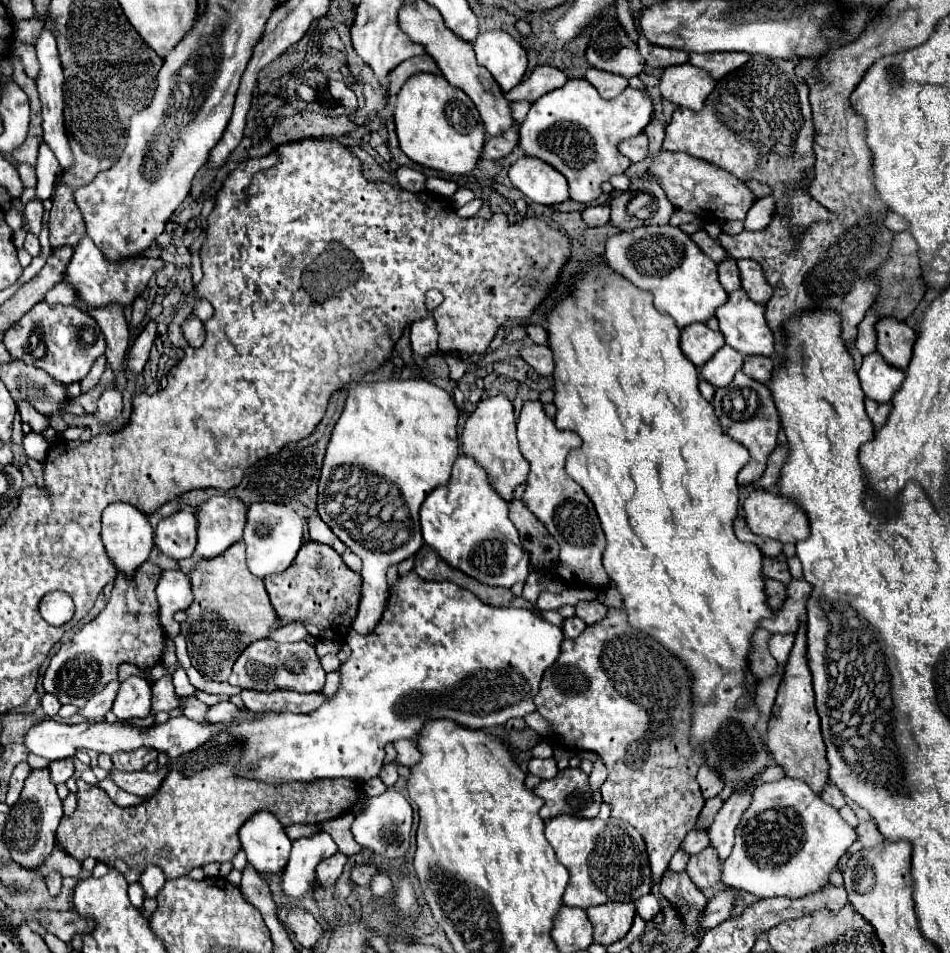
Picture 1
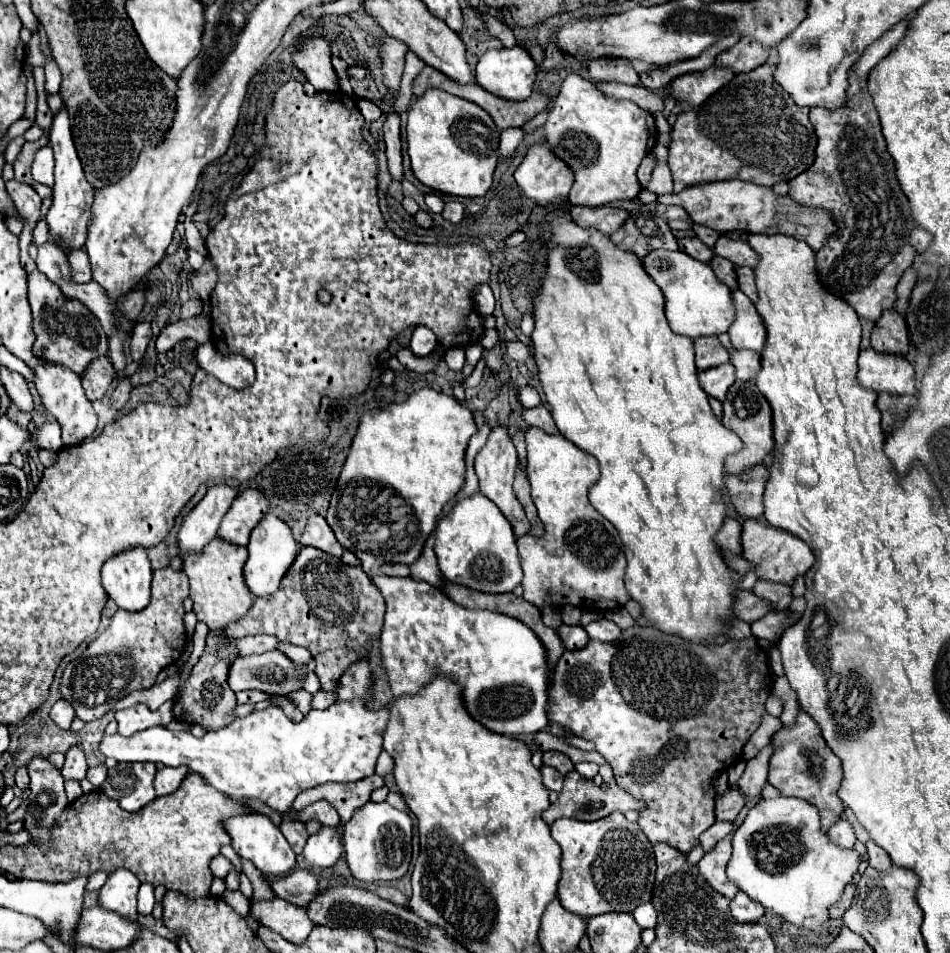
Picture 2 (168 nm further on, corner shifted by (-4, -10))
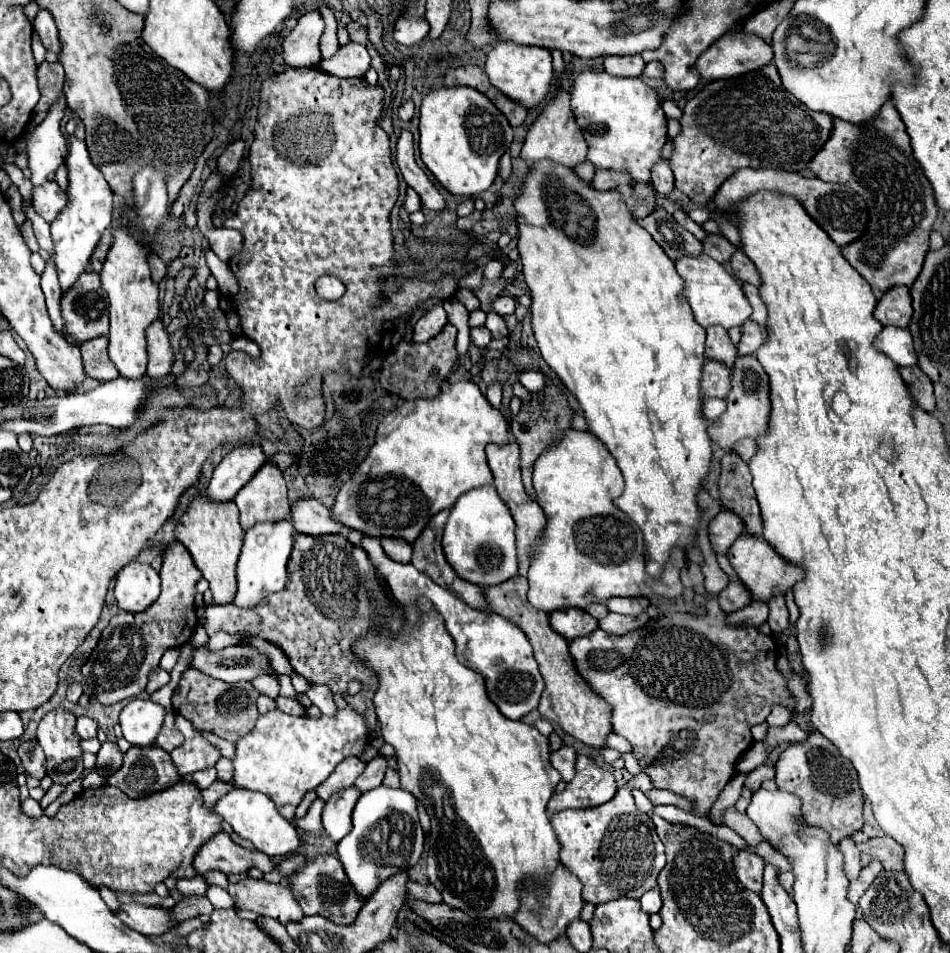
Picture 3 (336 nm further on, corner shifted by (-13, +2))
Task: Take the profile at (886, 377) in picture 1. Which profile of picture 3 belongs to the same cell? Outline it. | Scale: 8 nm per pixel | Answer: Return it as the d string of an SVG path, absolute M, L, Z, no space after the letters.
M883 327L883 331L875 339L875 345L901 367L917 365L917 357L915 357L913 339L911 339L909 329Z

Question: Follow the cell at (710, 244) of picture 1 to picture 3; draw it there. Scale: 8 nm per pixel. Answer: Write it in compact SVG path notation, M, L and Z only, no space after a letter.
M677 209L675 213L673 213L673 217L677 219L677 223L679 225L683 225L687 231L691 231L699 241L703 241L703 237L707 237L707 233L701 229L701 225L697 225L685 211L681 211L681 209Z

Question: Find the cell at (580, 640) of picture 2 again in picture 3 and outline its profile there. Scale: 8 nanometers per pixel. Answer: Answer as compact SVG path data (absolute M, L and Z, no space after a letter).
M559 609L549 613L549 623L553 631L563 635L567 641L589 635L599 629L599 621L583 609Z

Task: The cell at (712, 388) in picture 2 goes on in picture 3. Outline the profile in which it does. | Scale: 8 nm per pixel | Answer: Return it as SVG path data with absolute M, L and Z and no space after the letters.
M719 361L703 363L703 379L701 379L701 395L703 397L727 397L729 385L729 367Z

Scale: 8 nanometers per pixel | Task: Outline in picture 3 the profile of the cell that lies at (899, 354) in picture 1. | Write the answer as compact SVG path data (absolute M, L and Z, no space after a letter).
M895 285L883 293L879 299L875 311L875 319L879 323L895 325L895 327L907 327L911 321L911 295L909 287L905 285Z

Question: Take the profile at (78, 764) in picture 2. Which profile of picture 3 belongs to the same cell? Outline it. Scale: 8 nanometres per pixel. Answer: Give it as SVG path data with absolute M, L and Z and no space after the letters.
M81 715L77 719L77 733L79 733L81 739L91 739L91 737L97 735L97 723L91 717Z

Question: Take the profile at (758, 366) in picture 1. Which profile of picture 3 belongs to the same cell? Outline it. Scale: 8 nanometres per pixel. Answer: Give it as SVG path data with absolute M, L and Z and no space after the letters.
M751 319L741 325L741 341L737 345L739 355L753 355L767 341L767 329Z

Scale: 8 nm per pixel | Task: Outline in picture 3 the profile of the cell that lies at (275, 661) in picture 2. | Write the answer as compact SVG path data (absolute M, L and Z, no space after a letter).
M245 645L225 647L219 651L211 651L207 647L195 647L191 667L221 679L221 681L251 681L257 675L265 675L271 665L269 659L255 649L249 649Z

